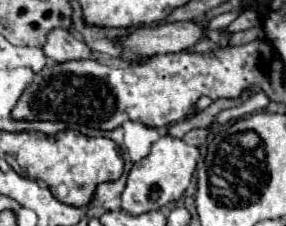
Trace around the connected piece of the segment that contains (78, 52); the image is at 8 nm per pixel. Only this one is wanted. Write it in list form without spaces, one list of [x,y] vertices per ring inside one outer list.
[[[54,30],[46,44],[44,44],[44,54],[48,58],[52,58],[56,64],[62,64],[62,62],[70,62],[70,60],[86,60],[86,58],[100,58],[98,52],[94,52],[90,46],[86,46],[82,40],[78,40],[72,32],[68,30]]]

